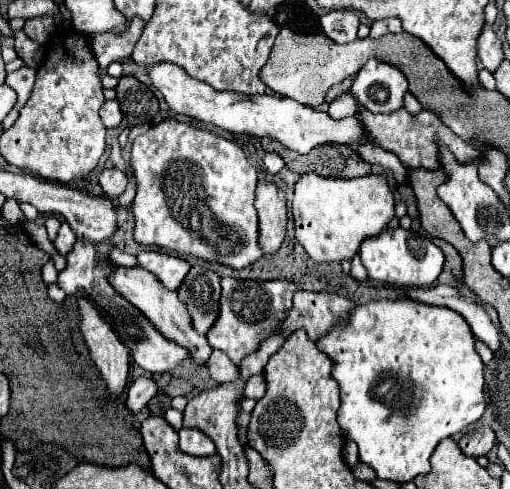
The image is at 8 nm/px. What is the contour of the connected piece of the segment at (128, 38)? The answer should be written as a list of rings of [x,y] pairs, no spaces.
[[[133,17],[129,29],[123,35],[95,35],[89,43],[97,63],[101,69],[105,69],[109,63],[113,61],[123,61],[129,59],[137,39],[141,37],[143,31],[143,19],[141,17]]]

